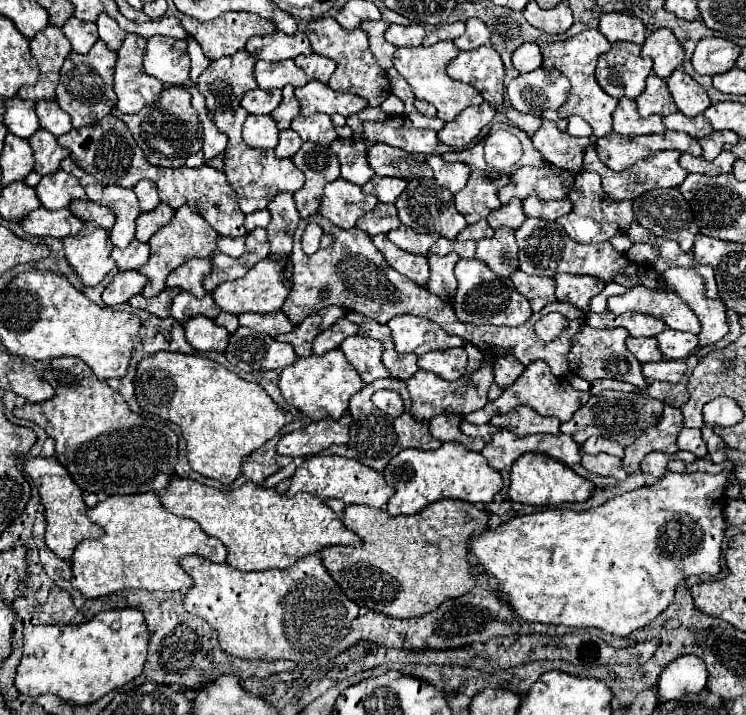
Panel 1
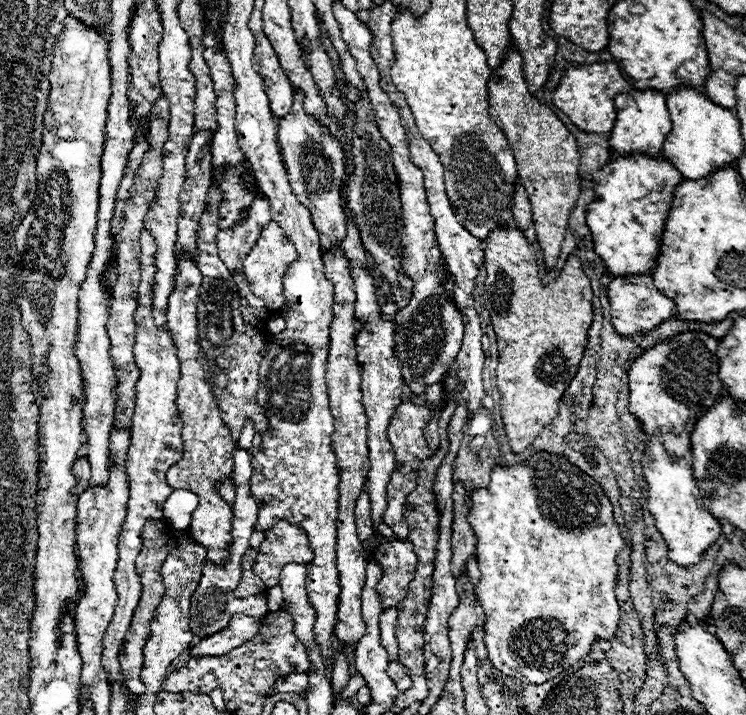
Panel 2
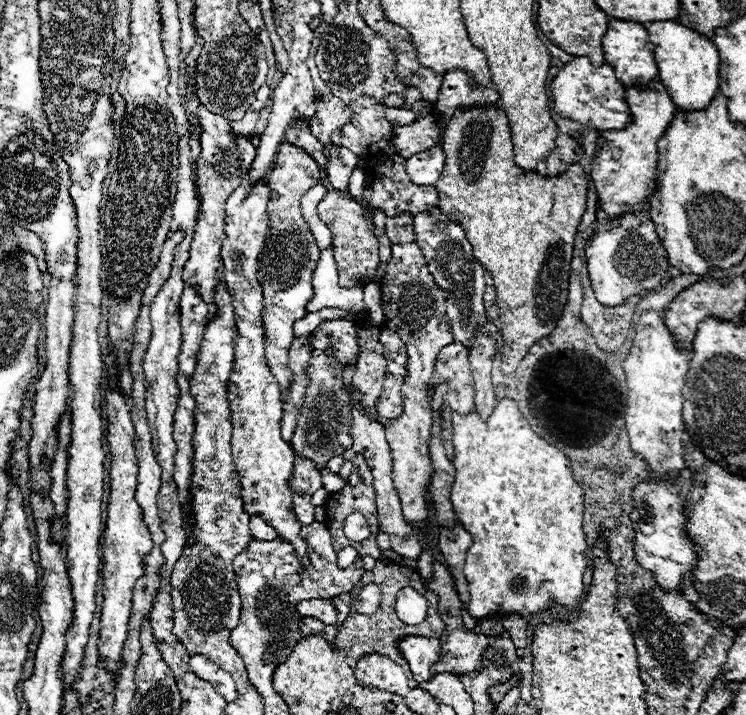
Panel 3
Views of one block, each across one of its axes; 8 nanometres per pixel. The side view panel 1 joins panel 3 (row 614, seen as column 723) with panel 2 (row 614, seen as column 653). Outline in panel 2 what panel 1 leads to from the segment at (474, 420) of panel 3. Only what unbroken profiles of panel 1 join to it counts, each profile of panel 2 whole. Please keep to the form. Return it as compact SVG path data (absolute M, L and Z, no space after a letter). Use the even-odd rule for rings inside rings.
M540 452L518 466L504 466L504 468L494 466L492 476L490 476L490 486L484 490L472 490L470 498L472 498L470 524L472 524L474 534L478 538L476 560L478 560L478 568L482 574L480 582L476 584L476 596L484 608L484 616L486 616L484 644L488 650L488 660L492 662L494 668L498 668L502 674L518 678L520 682L526 682L526 684L544 684L544 682L552 680L554 676L558 676L560 672L564 672L566 668L574 666L584 656L588 656L592 650L592 642L614 638L618 624L620 624L620 606L618 606L618 600L614 594L616 576L618 576L616 556L618 556L618 552L622 552L626 548L626 542L620 534L618 524L614 522L612 504L604 496L600 484L594 478L590 478L588 474L584 474L582 470L578 470L576 466L572 466L568 460L564 460L558 454Z

